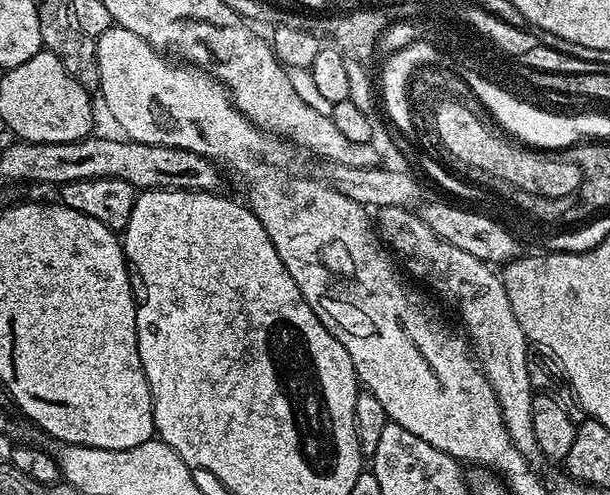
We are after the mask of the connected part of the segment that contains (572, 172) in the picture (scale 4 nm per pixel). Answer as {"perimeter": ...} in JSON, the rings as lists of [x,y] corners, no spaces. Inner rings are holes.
{"perimeter":[[[448,103],[436,114],[436,121],[440,125],[441,136],[444,136],[446,144],[469,170],[479,168],[485,176],[503,179],[511,182],[512,186],[518,187],[519,190],[525,190],[527,194],[539,194],[545,198],[577,196],[580,193],[581,171],[579,166],[575,166],[575,162],[565,159],[561,154],[548,155],[546,151],[510,142],[501,134],[496,136],[464,103]]]}

